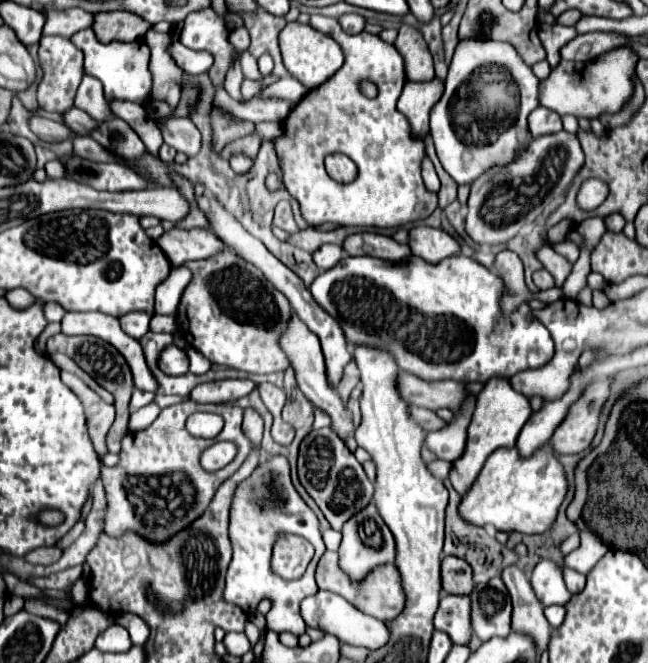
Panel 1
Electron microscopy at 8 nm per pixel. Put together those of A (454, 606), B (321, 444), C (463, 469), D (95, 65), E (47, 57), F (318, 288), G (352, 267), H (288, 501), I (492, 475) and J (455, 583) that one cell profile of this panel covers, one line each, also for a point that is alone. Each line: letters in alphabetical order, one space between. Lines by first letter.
A
B
C
D
E
F G
H
I
J

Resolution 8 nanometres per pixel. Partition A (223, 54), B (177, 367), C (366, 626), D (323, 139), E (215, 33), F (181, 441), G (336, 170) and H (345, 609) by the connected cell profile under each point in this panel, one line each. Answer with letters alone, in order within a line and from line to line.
A E
B
C H
D
F
G

